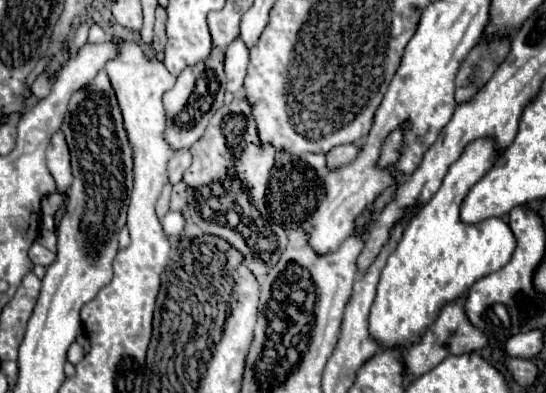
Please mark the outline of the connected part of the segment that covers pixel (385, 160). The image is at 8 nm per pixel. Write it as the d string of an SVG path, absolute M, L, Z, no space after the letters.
M404 127L396 129L392 135L388 135L388 141L382 145L382 155L380 155L380 167L394 167L394 163L398 161L398 151L402 145L402 135L404 135Z

